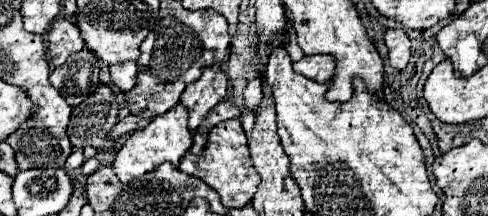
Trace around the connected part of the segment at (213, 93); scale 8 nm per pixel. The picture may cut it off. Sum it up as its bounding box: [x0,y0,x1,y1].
[180,68,228,132]

